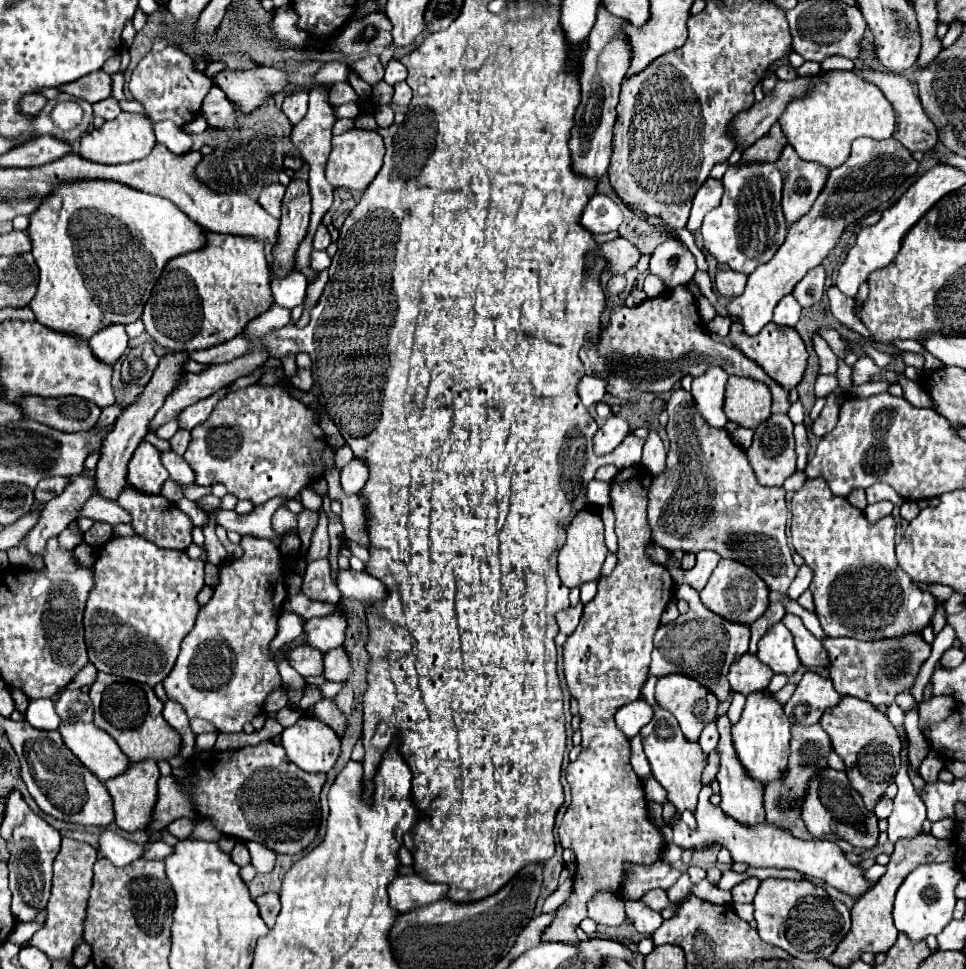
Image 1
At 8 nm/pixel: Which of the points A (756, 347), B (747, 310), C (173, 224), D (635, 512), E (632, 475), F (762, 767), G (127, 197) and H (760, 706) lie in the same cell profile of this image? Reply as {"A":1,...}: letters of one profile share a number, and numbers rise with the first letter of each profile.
{"A":1,"B":2,"C":3,"D":4,"E":4,"F":5,"G":3,"H":5}

